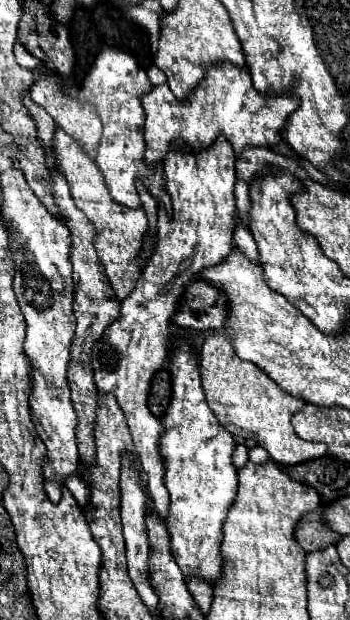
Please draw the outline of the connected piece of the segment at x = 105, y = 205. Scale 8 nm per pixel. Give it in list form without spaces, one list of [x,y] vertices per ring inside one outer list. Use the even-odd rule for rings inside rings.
[[[61,127],[55,129],[51,147],[53,147],[55,167],[59,173],[65,175],[75,205],[97,227],[95,247],[97,247],[99,259],[103,261],[105,273],[115,287],[121,287],[117,291],[117,295],[123,295],[125,281],[121,281],[121,279],[137,279],[139,277],[139,271],[137,271],[139,267],[135,263],[137,261],[135,257],[141,251],[143,237],[147,233],[147,215],[143,209],[125,209],[125,205],[119,205],[111,199],[107,183],[105,183],[103,173],[99,171],[95,159],[89,159],[89,155],[85,155],[85,151],[81,151],[81,145],[75,139],[69,139],[69,135],[65,135],[65,131],[61,131]],[[115,279],[119,279],[119,281],[115,283]]]

